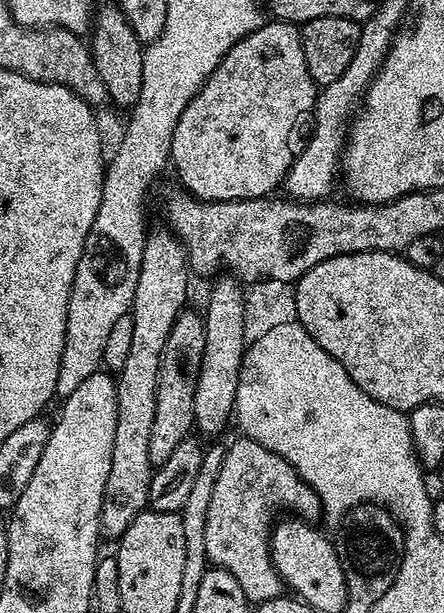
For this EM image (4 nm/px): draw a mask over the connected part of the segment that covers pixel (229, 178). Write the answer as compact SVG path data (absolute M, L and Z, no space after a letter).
M275 18L269 19L261 28L246 34L237 42L232 49L223 56L214 70L210 74L208 81L201 86L200 92L194 96L190 106L182 112L182 118L178 118L178 126L174 126L174 138L172 139L172 154L170 157L171 167L176 167L176 176L181 180L183 191L192 193L199 200L217 200L218 202L230 202L231 200L259 200L273 195L275 188L279 189L284 180L288 177L288 172L292 168L294 159L294 147L292 148L292 131L296 128L296 123L304 115L311 113L316 107L316 97L318 87L310 76L307 68L306 54L303 52L303 42L301 40L301 29L295 24L288 24L284 20Z

